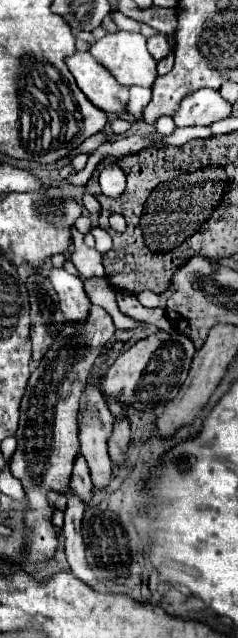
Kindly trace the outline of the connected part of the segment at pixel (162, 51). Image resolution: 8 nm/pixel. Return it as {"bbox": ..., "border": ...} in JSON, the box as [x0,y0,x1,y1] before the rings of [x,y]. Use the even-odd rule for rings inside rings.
{"bbox":[148,33,170,61],"border":[[[162,33],[152,35],[152,37],[148,39],[148,51],[150,51],[150,55],[152,55],[156,61],[164,59],[164,57],[170,53],[168,37],[166,37],[166,35],[162,35]]]}

